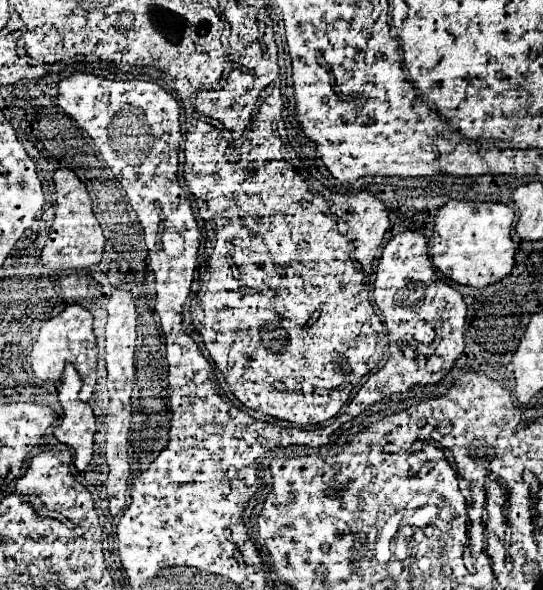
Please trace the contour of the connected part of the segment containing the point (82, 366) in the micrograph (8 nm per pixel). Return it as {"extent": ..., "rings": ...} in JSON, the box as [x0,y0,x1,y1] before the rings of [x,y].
{"extent":[30,305,98,401],"rings":[[[70,305],[66,307],[62,313],[58,313],[56,317],[48,319],[40,333],[38,333],[38,341],[30,353],[30,361],[32,361],[32,371],[36,373],[36,377],[40,379],[50,379],[54,383],[62,381],[62,373],[64,373],[64,365],[72,363],[76,367],[76,371],[80,373],[84,385],[82,385],[82,401],[88,401],[94,393],[94,383],[96,383],[96,355],[98,355],[98,347],[96,347],[96,337],[92,331],[92,315],[80,307],[80,305]]]}

